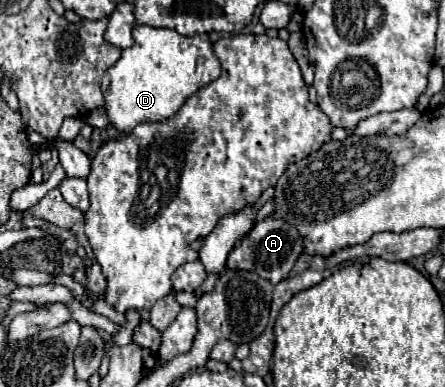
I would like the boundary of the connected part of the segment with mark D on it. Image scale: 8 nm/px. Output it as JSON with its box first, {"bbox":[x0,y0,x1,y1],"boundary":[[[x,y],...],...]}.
{"bbox":[102,26,220,134],"boundary":[[[134,26],[134,46],[128,50],[122,50],[120,60],[108,68],[102,76],[102,94],[106,100],[106,114],[120,132],[130,134],[136,124],[142,122],[164,122],[172,118],[180,106],[190,98],[200,86],[206,86],[208,82],[216,80],[220,76],[220,62],[214,56],[212,44],[206,34],[194,34],[194,36],[180,36],[176,30],[168,28],[152,28],[152,26]]]}

